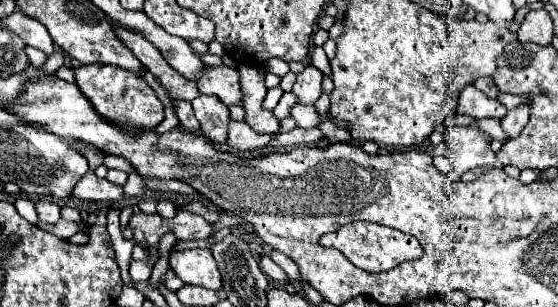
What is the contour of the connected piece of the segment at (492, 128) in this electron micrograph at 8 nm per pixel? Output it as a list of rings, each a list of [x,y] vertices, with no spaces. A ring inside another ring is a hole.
[[[478,119],[476,125],[478,125],[478,129],[480,129],[482,133],[486,133],[490,139],[496,139],[496,141],[502,141],[502,143],[506,141],[506,139],[504,139],[504,131],[502,131],[498,119]]]

